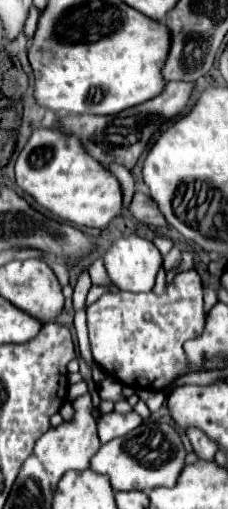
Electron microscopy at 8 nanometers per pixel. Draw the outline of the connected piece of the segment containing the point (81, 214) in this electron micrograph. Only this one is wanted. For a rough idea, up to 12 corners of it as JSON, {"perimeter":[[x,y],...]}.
{"perimeter":[[36,129],[16,185],[72,225],[102,229],[122,189],[74,139]]}

